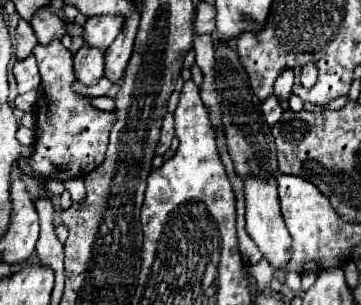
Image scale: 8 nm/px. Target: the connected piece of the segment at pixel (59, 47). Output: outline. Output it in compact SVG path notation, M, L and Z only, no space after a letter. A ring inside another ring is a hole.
M51 42L49 46L37 44L33 50L41 72L41 84L37 88L37 100L33 114L37 120L37 138L33 142L31 156L19 156L17 164L27 176L37 176L41 180L71 180L85 176L95 170L103 158L109 144L109 132L117 120L115 112L103 112L95 108L85 96L75 93L71 84L76 80L73 70L73 54L61 44Z

